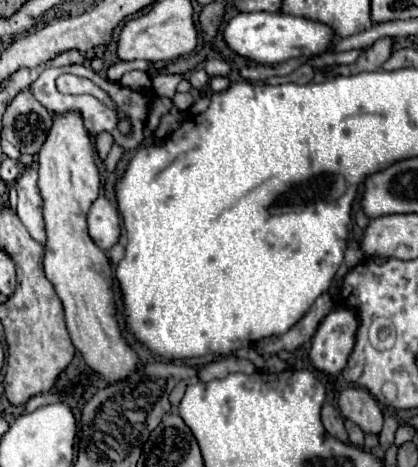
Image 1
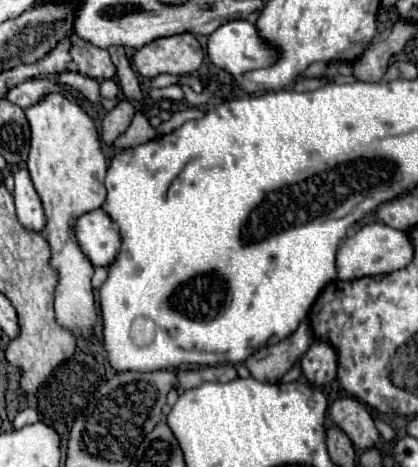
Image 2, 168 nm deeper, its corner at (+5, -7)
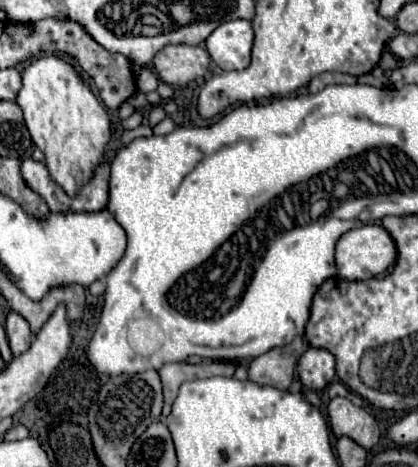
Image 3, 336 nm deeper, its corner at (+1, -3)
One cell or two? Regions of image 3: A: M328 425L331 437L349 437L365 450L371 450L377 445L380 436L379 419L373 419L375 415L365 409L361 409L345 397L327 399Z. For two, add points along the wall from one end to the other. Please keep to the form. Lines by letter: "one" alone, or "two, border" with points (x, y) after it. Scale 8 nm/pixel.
A: one

